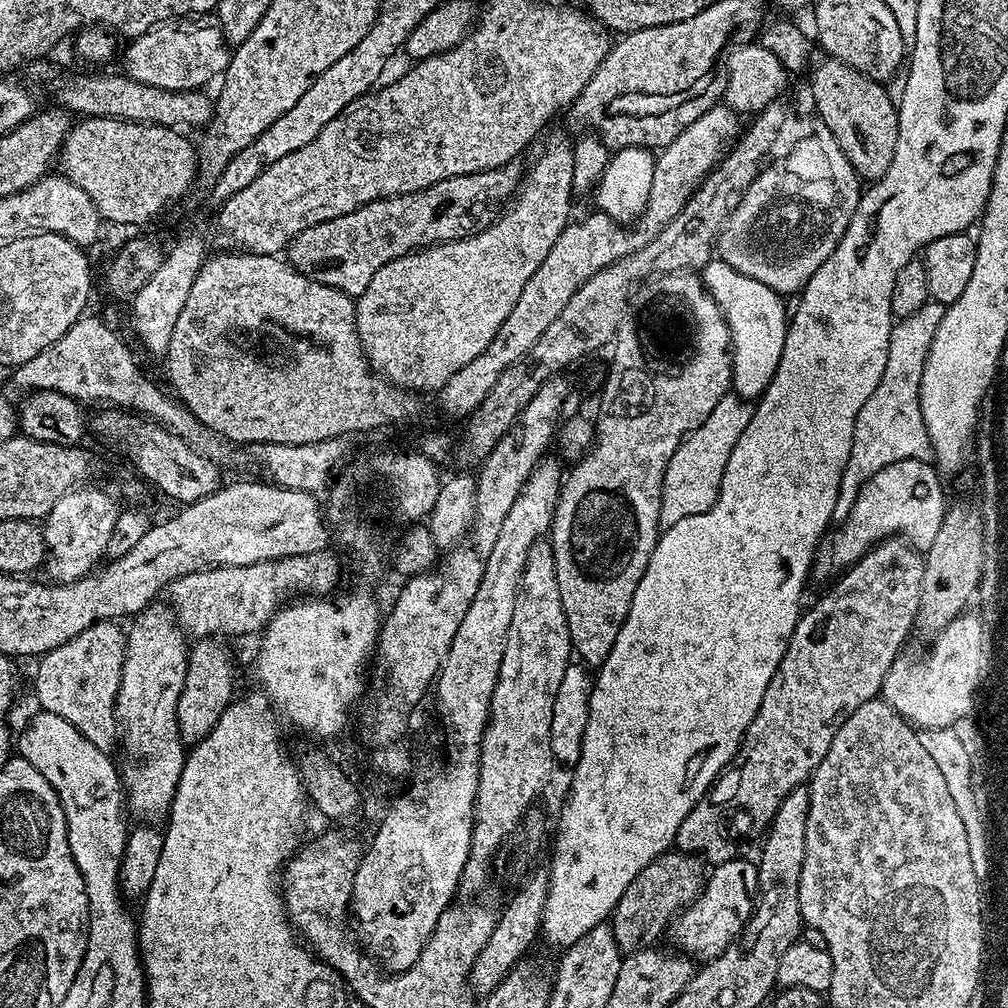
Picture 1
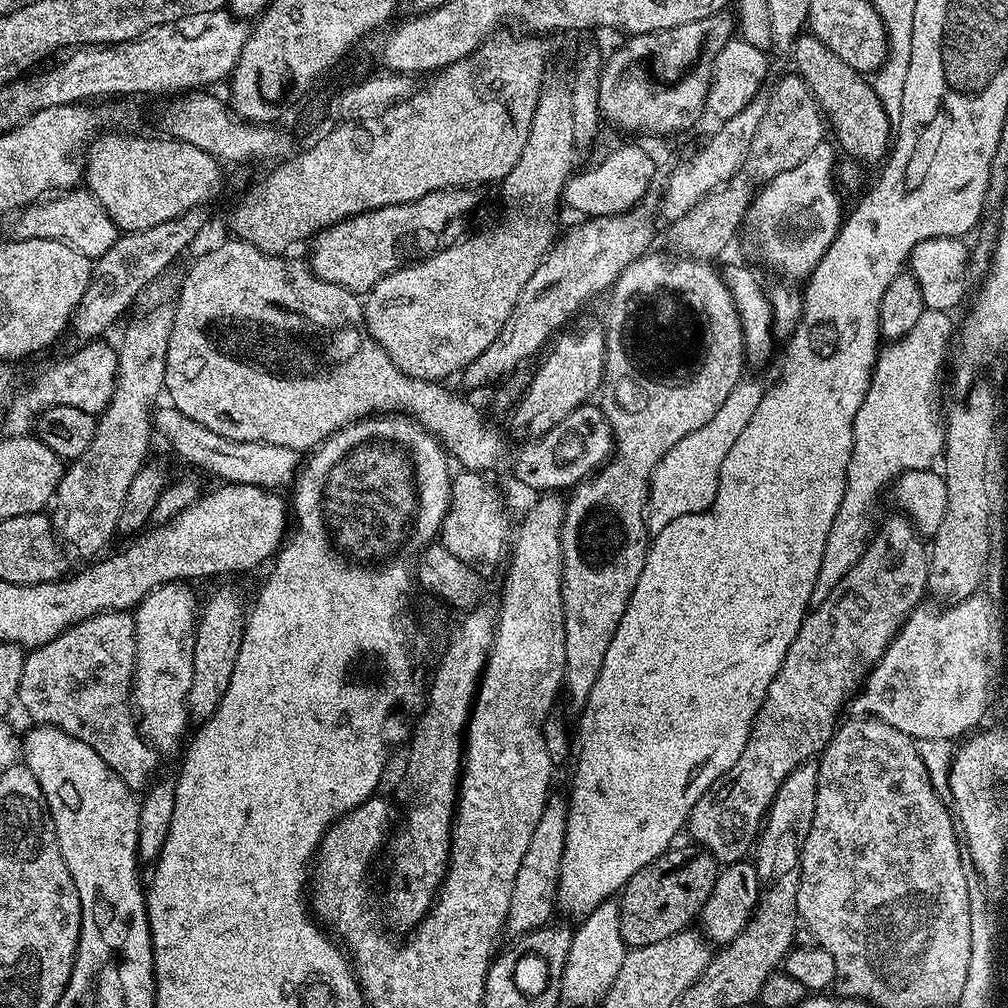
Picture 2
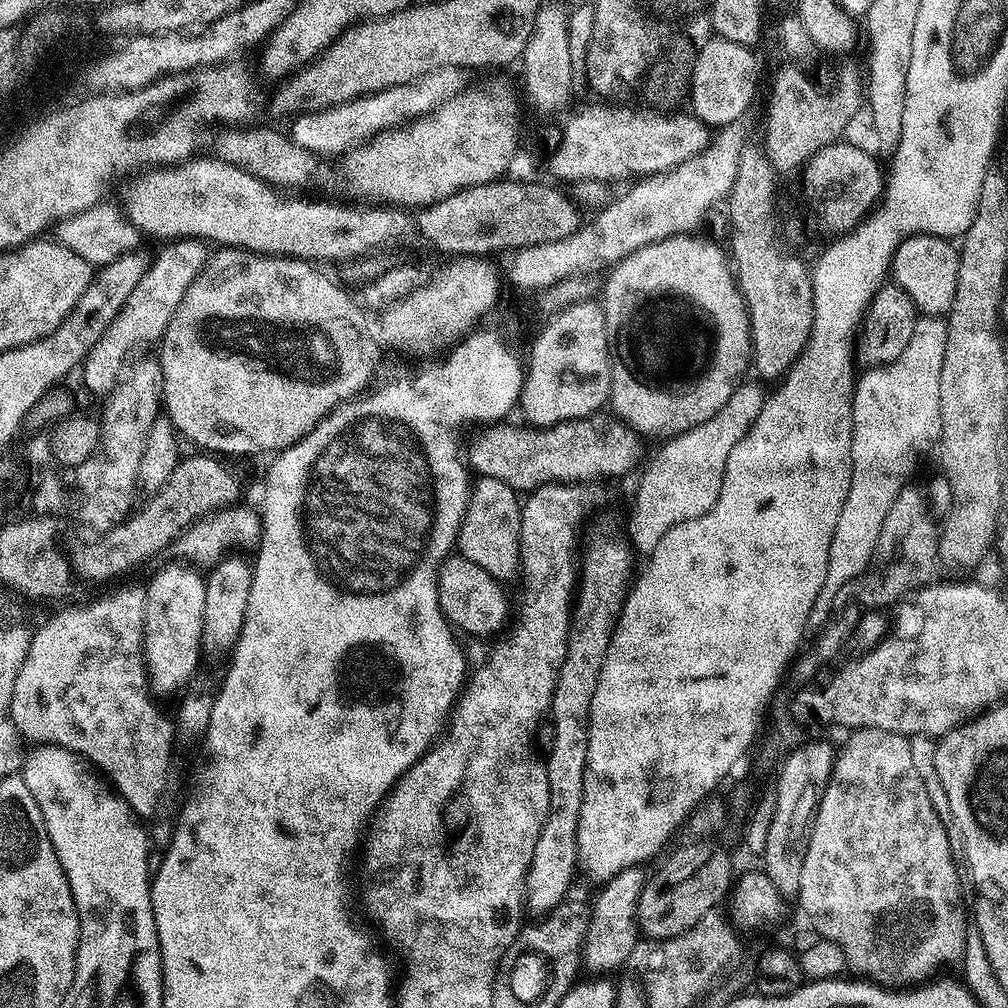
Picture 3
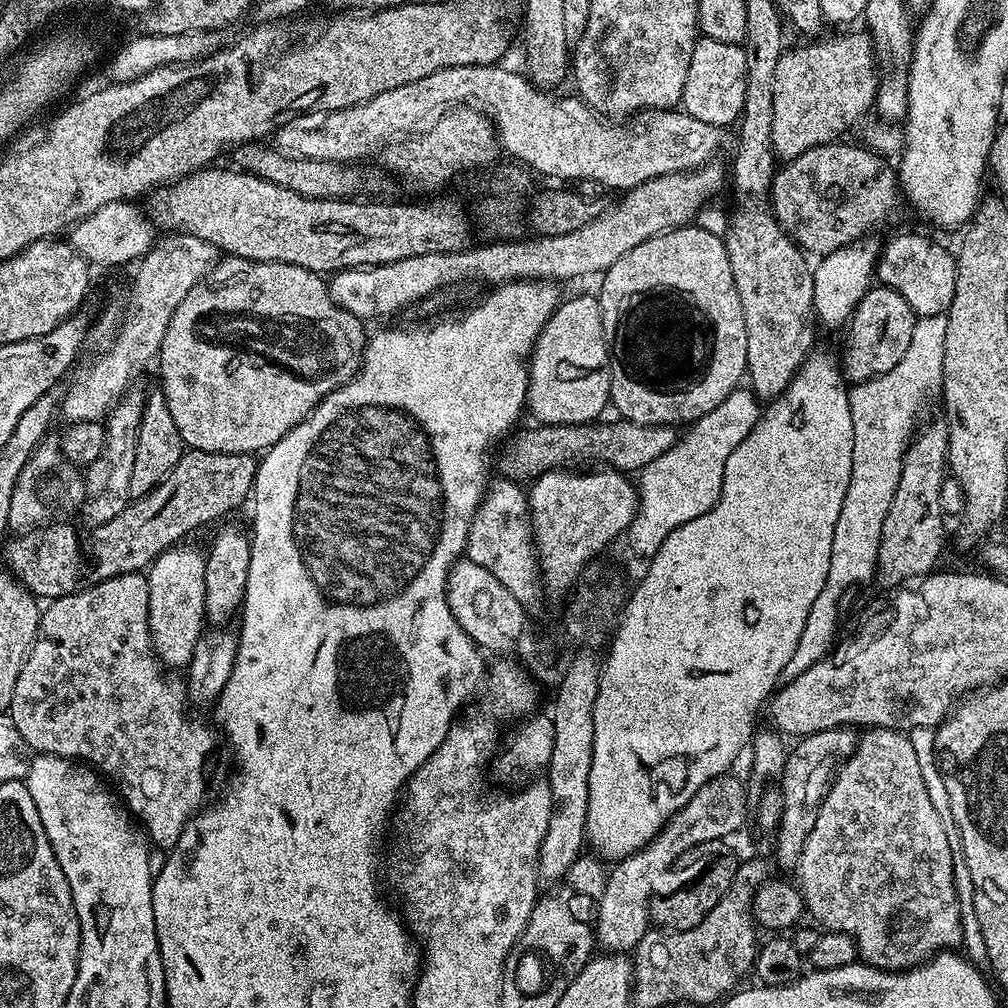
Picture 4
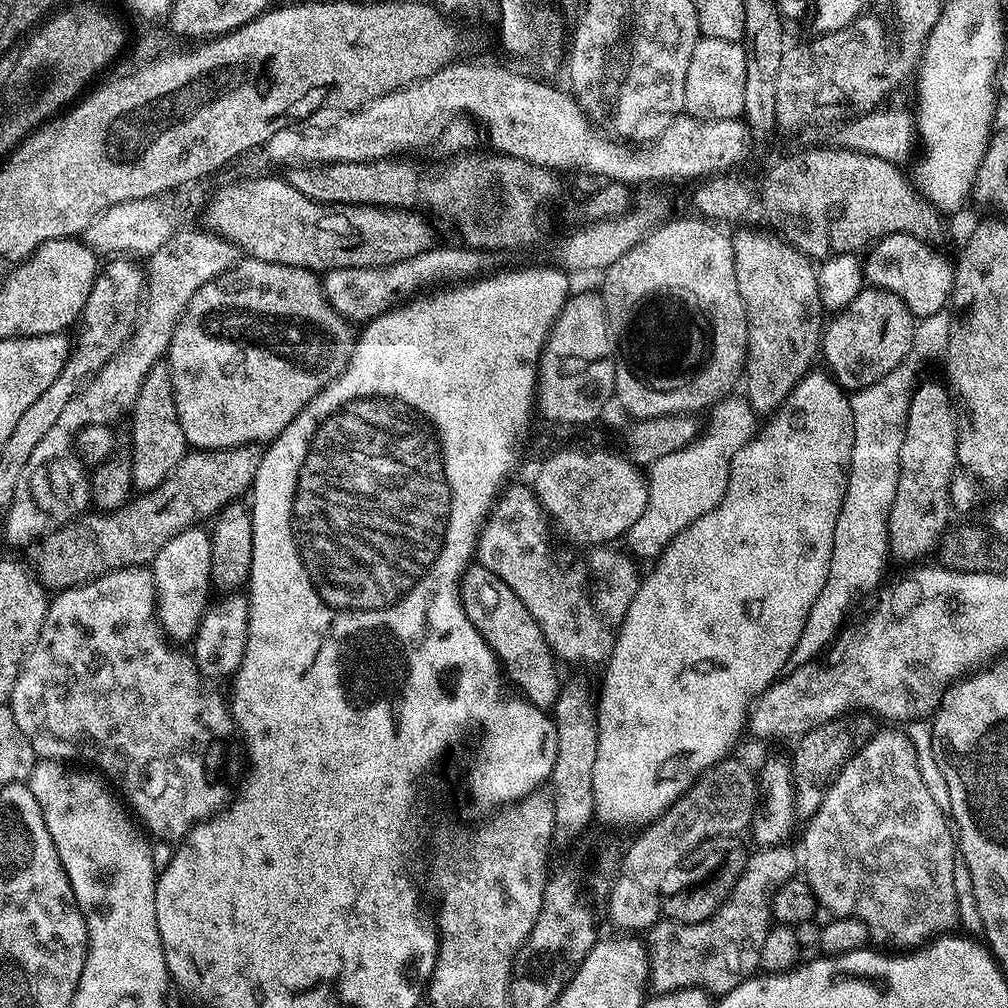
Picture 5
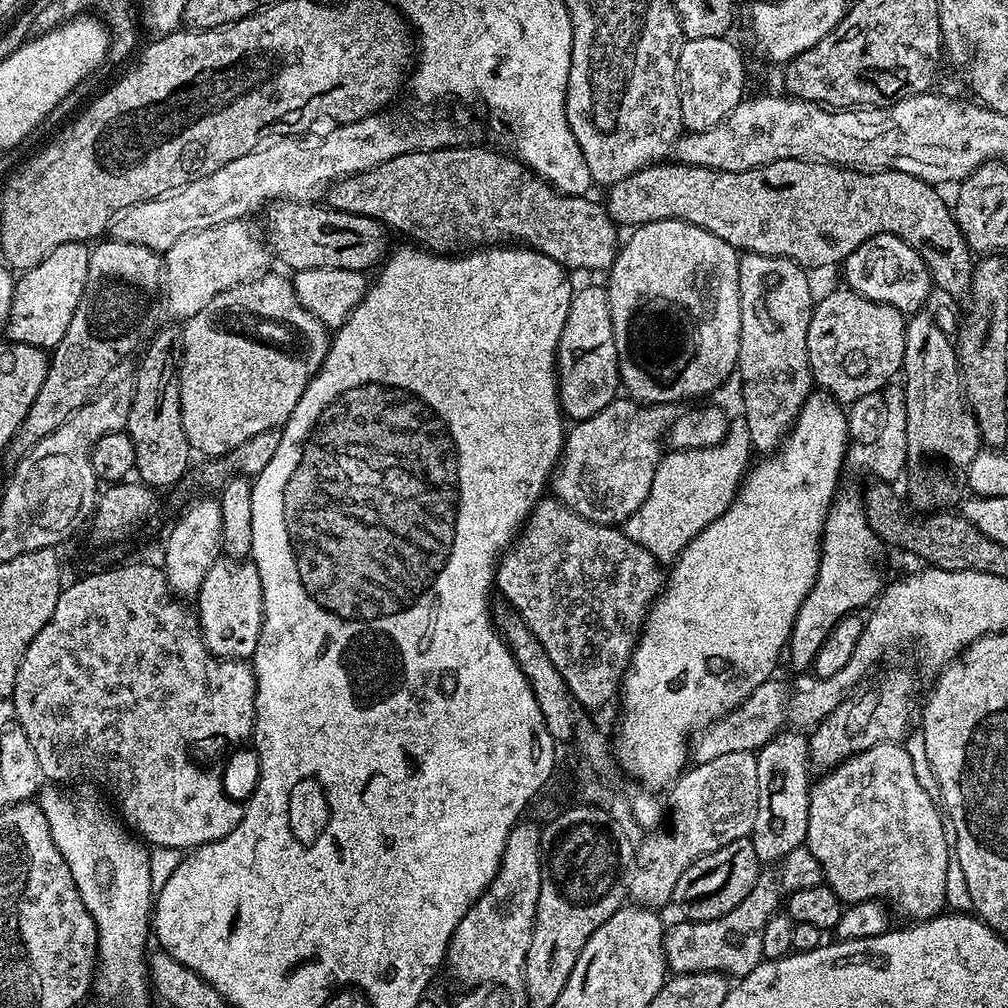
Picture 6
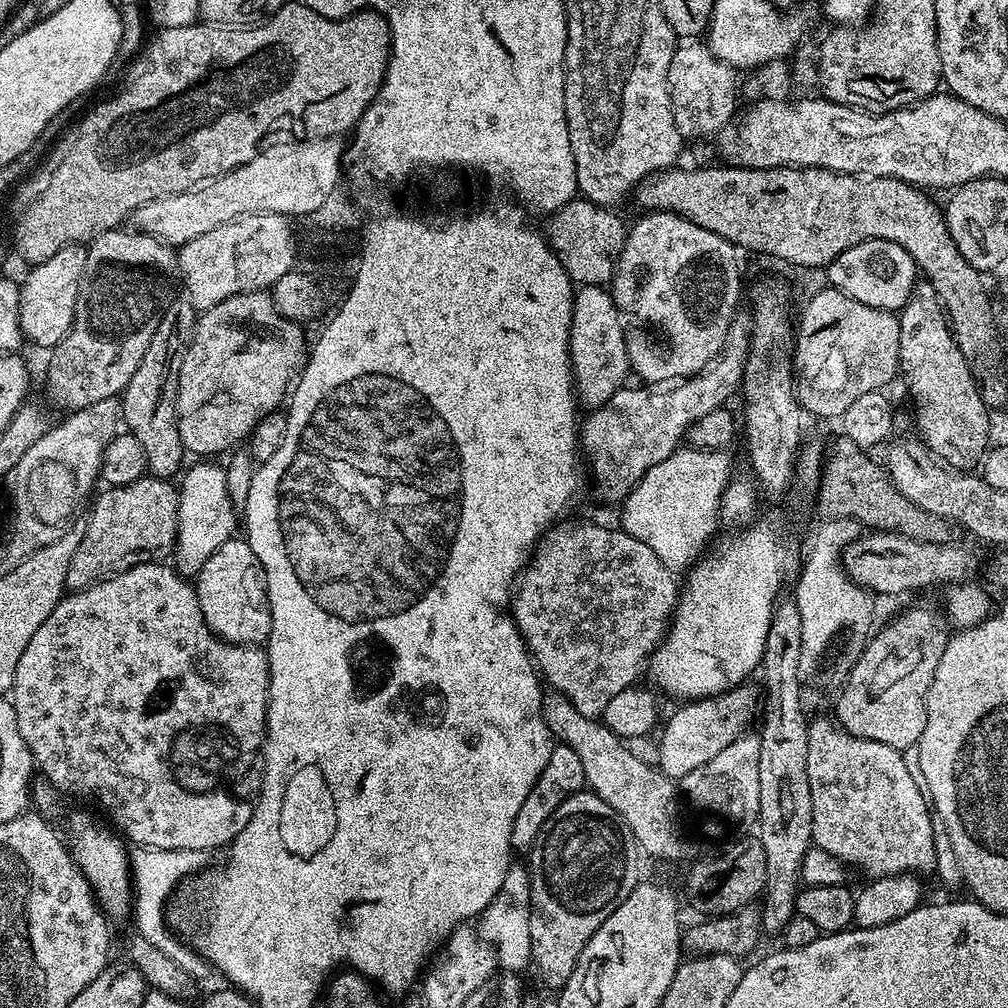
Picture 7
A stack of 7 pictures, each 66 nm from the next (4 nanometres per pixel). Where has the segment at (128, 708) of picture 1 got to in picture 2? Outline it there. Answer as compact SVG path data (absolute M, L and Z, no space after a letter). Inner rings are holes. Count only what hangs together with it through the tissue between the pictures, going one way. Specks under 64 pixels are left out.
M184 582L163 584L137 604L134 609L136 621L136 675L132 677L132 702L138 717L140 731L145 740L156 749L157 753L172 752L181 747L185 739L184 731L190 725L188 714L188 695L190 682L194 679L194 638L198 619L198 602Z

